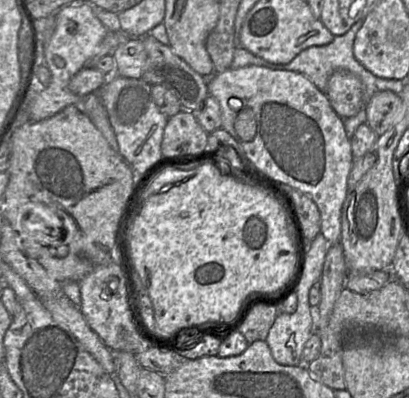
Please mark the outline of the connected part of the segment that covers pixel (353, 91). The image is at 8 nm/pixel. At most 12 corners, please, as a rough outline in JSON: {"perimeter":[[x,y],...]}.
{"perimeter":[[335,71],[325,94],[342,119],[362,108],[363,85]]}

